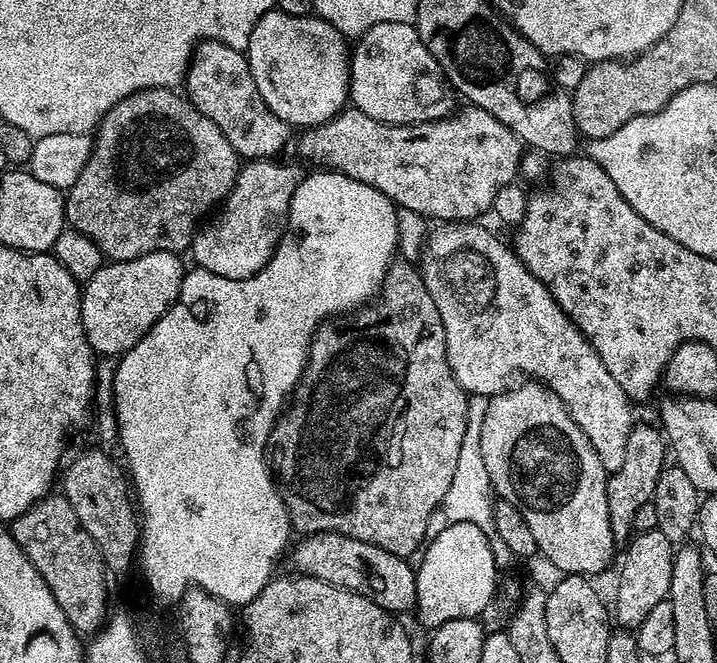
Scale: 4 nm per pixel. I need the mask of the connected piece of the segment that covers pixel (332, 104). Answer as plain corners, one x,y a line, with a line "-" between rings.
273,8
253,26
245,55
262,100
291,128
325,124
349,101
349,43
336,27
314,14
292,16

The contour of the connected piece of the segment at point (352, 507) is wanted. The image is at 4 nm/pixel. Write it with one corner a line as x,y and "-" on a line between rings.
393,259
388,266
388,275
384,277
382,285
384,301
381,304
373,303
371,306
353,311
349,324
325,322
316,329
316,335
312,337
312,346
308,349
308,362
300,375
300,383
296,385
294,399
285,407
281,415
280,428
275,430
276,435
270,441
270,467
283,495
284,504
288,507
288,518
297,533
337,532
342,536
370,542
395,556
408,558
420,543
419,548
425,543
429,535
428,523
431,522
432,515
435,512
437,515
438,509
443,505
446,490
450,490
450,478
454,478
458,450
462,450
462,438
468,425
470,396
454,378
448,365
442,318
434,306
434,298
430,298
430,290
426,290
426,282
420,277
419,267
415,263
407,264
400,259

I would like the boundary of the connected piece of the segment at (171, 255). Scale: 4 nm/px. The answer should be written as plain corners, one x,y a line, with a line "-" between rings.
151,252
142,258
134,258
133,260
117,260
115,262
105,263
90,277
90,279
88,279
88,281
83,285
80,293
80,313
82,314
84,337
86,337
90,342
93,352
99,354
101,357
115,356
119,358
123,356
125,352
129,352
130,349
132,349
133,346
135,346
136,343
139,342
139,340
172,309
172,303
174,303
178,298
180,287
182,286
182,282
186,275
186,267
184,268
184,264
180,260
183,259
174,252

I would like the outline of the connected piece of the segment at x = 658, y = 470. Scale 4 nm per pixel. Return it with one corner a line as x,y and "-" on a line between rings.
640,423
633,427
630,438
626,438
626,462
622,462
622,470
608,477
613,537
627,537
633,531
634,514
638,514
638,509
651,501
654,486
666,467
664,452
666,456
666,437
659,427
651,428

